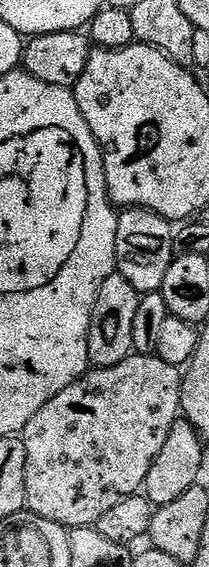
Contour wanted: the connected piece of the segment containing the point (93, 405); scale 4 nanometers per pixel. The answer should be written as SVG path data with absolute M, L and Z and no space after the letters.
M133 355L122 359L122 363L118 363L114 367L89 368L83 377L77 379L70 387L66 387L66 391L54 395L54 399L50 399L50 403L46 403L46 407L42 407L42 411L38 411L38 415L34 415L34 419L30 419L30 423L26 423L22 434L22 440L26 447L26 479L24 480L26 495L24 499L27 512L38 515L42 519L50 519L69 531L86 529L95 526L96 521L102 519L102 515L106 515L106 511L110 511L110 507L122 503L124 497L137 496L143 490L144 480L158 455L158 451L162 451L162 447L166 444L166 435L170 435L170 427L174 427L174 423L181 416L181 376L181 370L177 366L166 363L161 357Z

